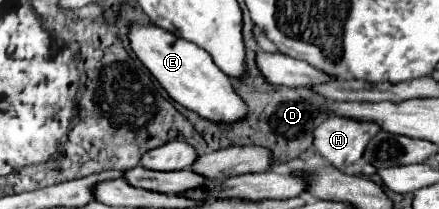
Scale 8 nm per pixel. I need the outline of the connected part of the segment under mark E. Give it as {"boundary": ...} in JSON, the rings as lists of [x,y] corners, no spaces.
{"boundary":[[[133,25],[129,39],[135,55],[151,71],[151,75],[155,75],[155,79],[161,83],[161,87],[169,93],[173,101],[213,123],[233,125],[247,119],[245,101],[239,97],[231,79],[213,63],[213,57],[205,49],[185,39],[177,39],[173,33],[153,25]]]}

